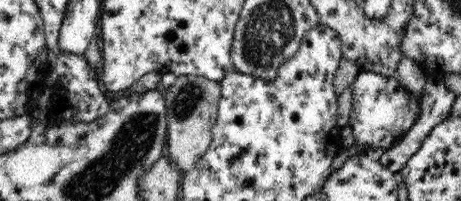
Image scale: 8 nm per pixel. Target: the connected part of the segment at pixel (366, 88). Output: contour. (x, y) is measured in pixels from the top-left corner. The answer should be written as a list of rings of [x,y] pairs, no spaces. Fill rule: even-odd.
[[[360,72],[351,85],[353,107],[350,126],[354,143],[366,148],[384,151],[397,137],[400,137],[414,123],[419,110],[420,99],[411,101],[409,93],[397,86],[396,79],[377,73]]]

